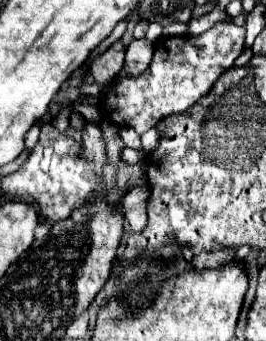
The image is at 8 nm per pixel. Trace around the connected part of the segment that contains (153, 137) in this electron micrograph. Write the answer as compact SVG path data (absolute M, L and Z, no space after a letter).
M154 128L150 132L144 132L142 134L142 150L152 152L158 146L158 140L160 140L160 136L158 136L158 132Z

